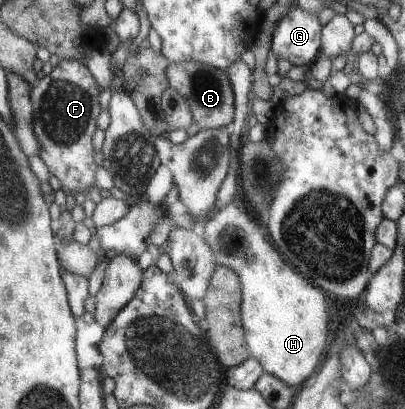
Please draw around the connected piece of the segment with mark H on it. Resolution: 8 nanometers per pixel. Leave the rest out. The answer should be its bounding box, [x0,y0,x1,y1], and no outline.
[198,189,328,386]

